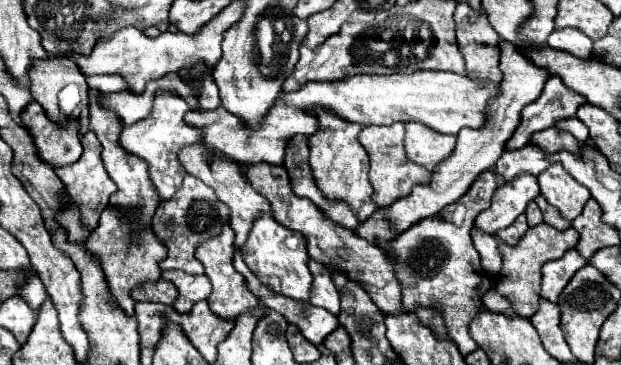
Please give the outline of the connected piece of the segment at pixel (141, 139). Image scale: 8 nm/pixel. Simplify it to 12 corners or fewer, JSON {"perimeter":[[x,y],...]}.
{"perimeter":[[157,90],[151,114],[123,128],[121,146],[149,164],[163,200],[181,188],[181,146],[199,142],[191,106]]}

